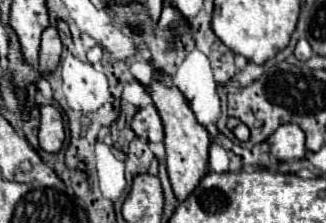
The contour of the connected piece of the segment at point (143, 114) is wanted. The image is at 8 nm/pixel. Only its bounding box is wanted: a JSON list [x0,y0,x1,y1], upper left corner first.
[132,106,164,142]

